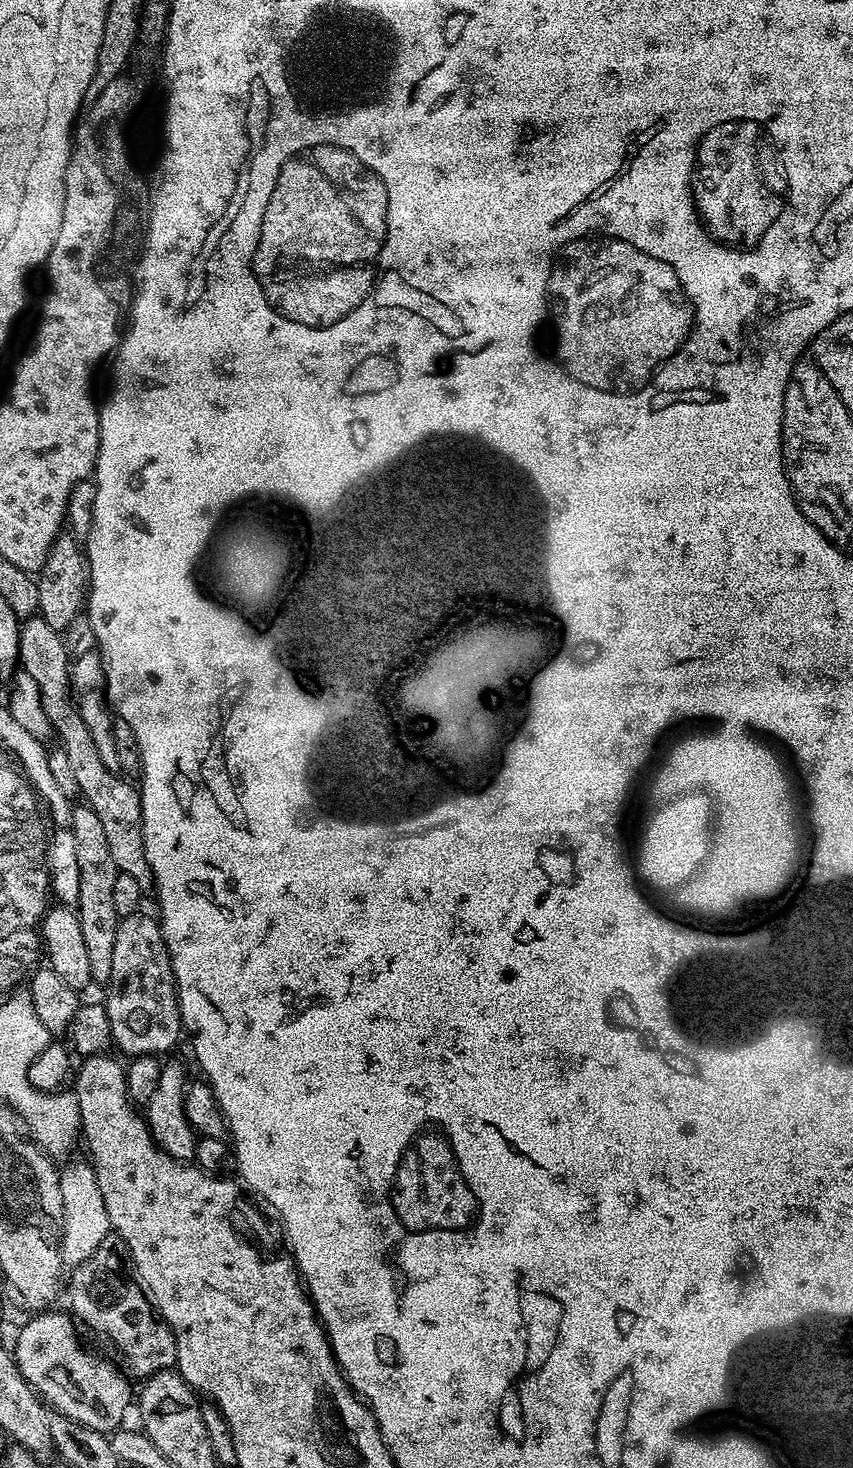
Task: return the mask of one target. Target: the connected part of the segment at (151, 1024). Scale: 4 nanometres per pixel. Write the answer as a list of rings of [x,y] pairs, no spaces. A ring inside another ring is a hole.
[[[138,911],[119,921],[106,985],[108,997],[102,1000],[110,1018],[112,1043],[128,1058],[159,1057],[160,1052],[170,1051],[182,1037],[176,979],[164,935],[160,933],[160,921],[155,915],[144,915],[143,911]]]

